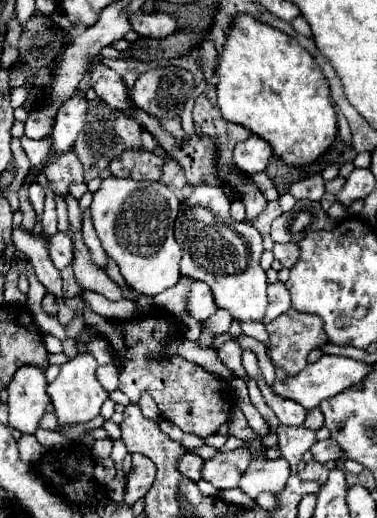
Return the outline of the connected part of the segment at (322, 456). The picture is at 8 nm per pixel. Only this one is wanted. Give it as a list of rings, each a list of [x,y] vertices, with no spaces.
[[[332,439],[314,443],[314,445],[312,445],[312,453],[314,453],[314,459],[320,461],[320,463],[344,459],[344,451],[342,451],[342,449],[336,445],[336,441],[332,441]]]

